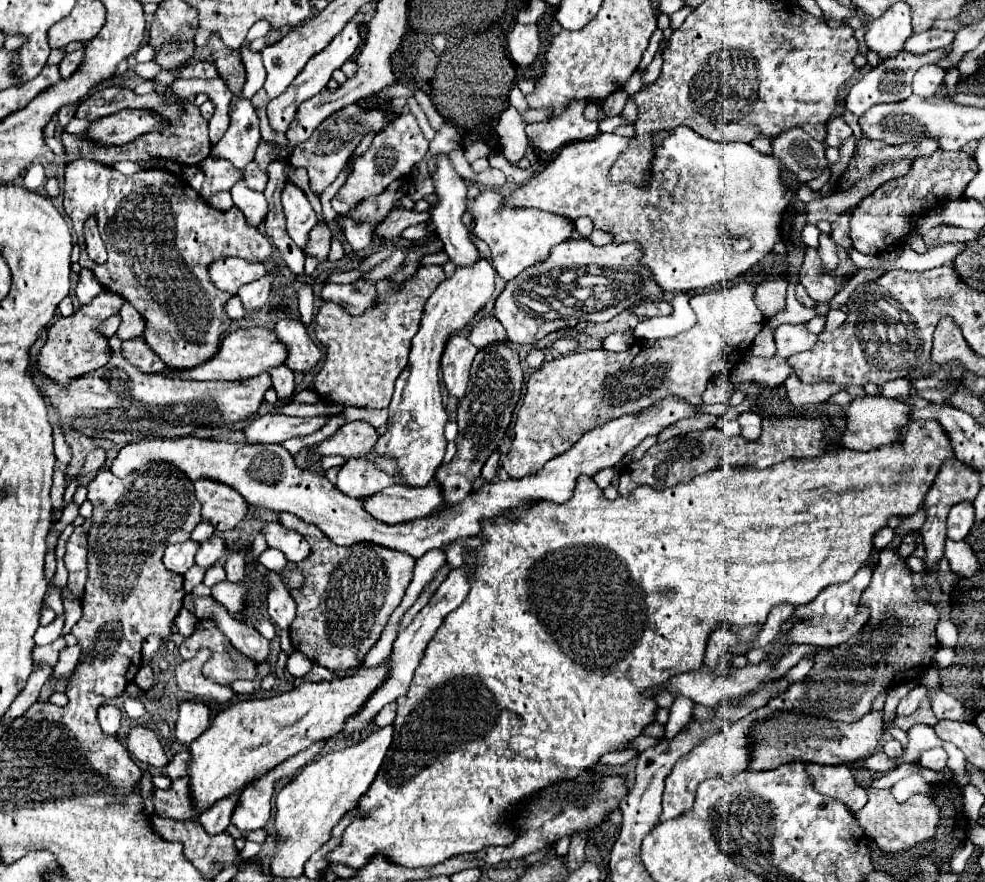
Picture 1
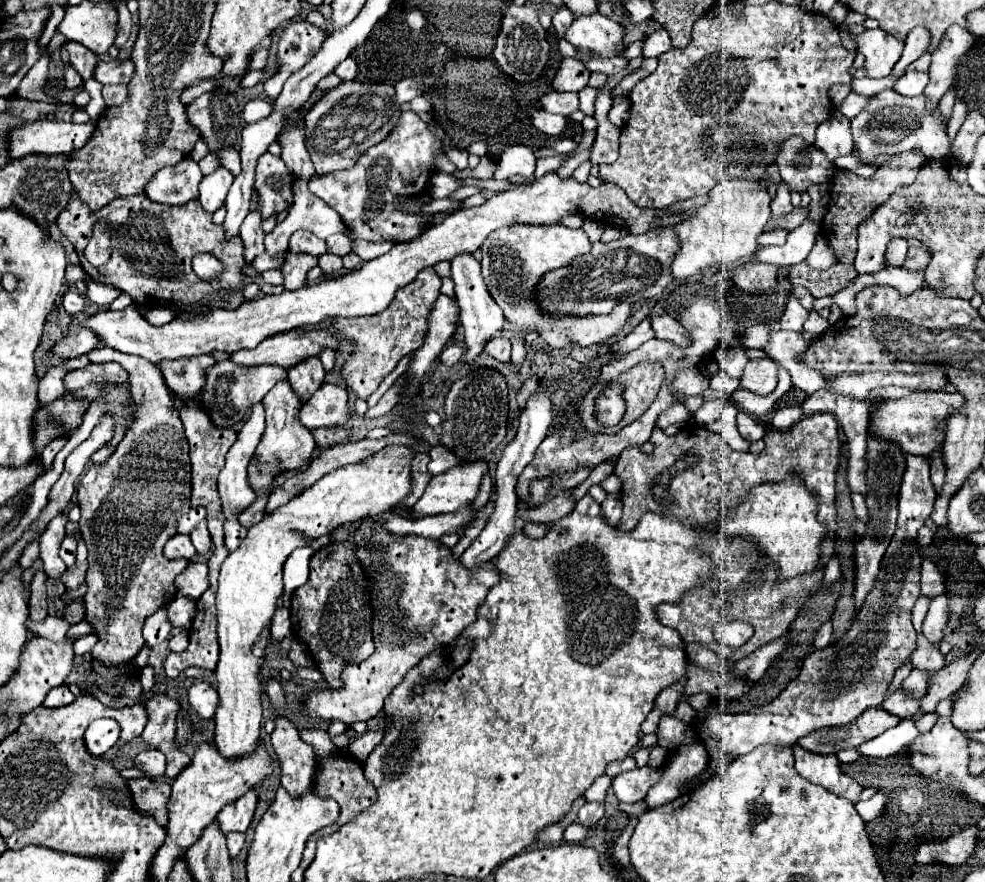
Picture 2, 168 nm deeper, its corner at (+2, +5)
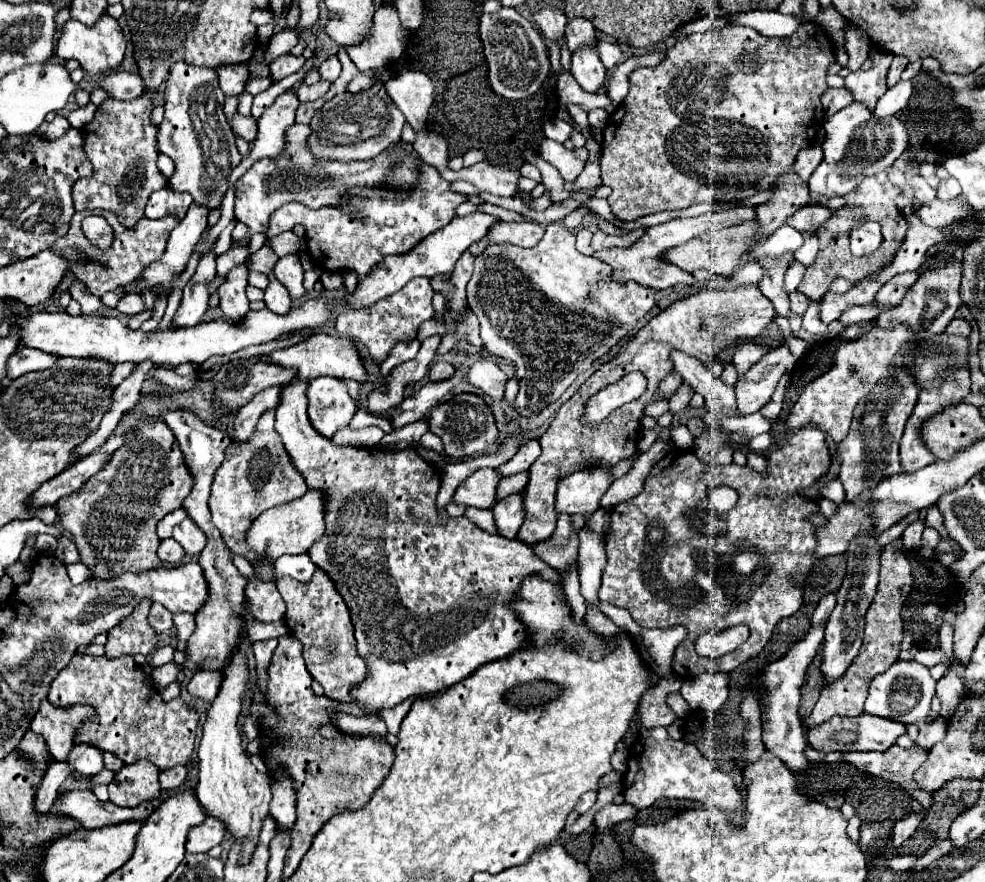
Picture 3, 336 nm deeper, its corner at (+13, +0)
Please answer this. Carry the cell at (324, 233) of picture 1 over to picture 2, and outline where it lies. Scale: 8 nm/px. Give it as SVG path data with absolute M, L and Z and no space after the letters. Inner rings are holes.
M285 254L285 262L281 266L283 274L285 274L285 288L287 290L299 290L301 286L305 286L305 274L307 270L311 270L313 266L317 266L317 258L311 254Z

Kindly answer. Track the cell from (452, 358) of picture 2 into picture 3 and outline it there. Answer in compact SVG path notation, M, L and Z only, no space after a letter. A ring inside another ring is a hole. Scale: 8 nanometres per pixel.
M434 361L430 365L430 371L428 371L428 379L432 383L438 383L440 379L450 379L454 375L454 367L446 361Z

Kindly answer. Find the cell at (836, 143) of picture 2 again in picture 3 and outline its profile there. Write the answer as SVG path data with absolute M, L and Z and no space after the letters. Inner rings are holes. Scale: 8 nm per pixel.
M818 141L818 143L814 143L812 147L800 151L800 155L796 157L796 163L792 165L792 171L800 177L802 183L808 183L812 171L820 165L822 157L824 157L824 153L822 153L822 145L820 145L820 141Z

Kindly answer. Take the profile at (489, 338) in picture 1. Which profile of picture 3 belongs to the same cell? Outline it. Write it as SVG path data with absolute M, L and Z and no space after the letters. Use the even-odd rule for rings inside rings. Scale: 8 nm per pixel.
M490 359L476 361L468 371L468 381L474 387L478 387L484 395L492 397L494 401L502 401L504 399L504 387L506 387L508 377Z

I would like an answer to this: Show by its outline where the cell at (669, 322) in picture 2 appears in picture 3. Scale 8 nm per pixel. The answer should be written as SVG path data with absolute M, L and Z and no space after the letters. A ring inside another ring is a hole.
M672 351L672 361L676 373L692 385L694 391L702 393L706 399L706 409L710 413L728 413L736 409L736 395L734 387L728 387L722 383L722 379L714 377L712 371L702 365L698 359L682 353L682 351Z

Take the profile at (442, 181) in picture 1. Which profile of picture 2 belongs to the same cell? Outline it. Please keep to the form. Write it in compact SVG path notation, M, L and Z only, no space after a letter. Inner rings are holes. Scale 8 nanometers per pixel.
M459 254L459 258L451 260L451 278L455 280L455 296L461 306L461 326L465 330L465 344L467 344L467 364L473 364L475 358L483 352L483 346L503 330L505 318L503 310L497 302L487 294L487 286L481 274L481 262L473 254Z

